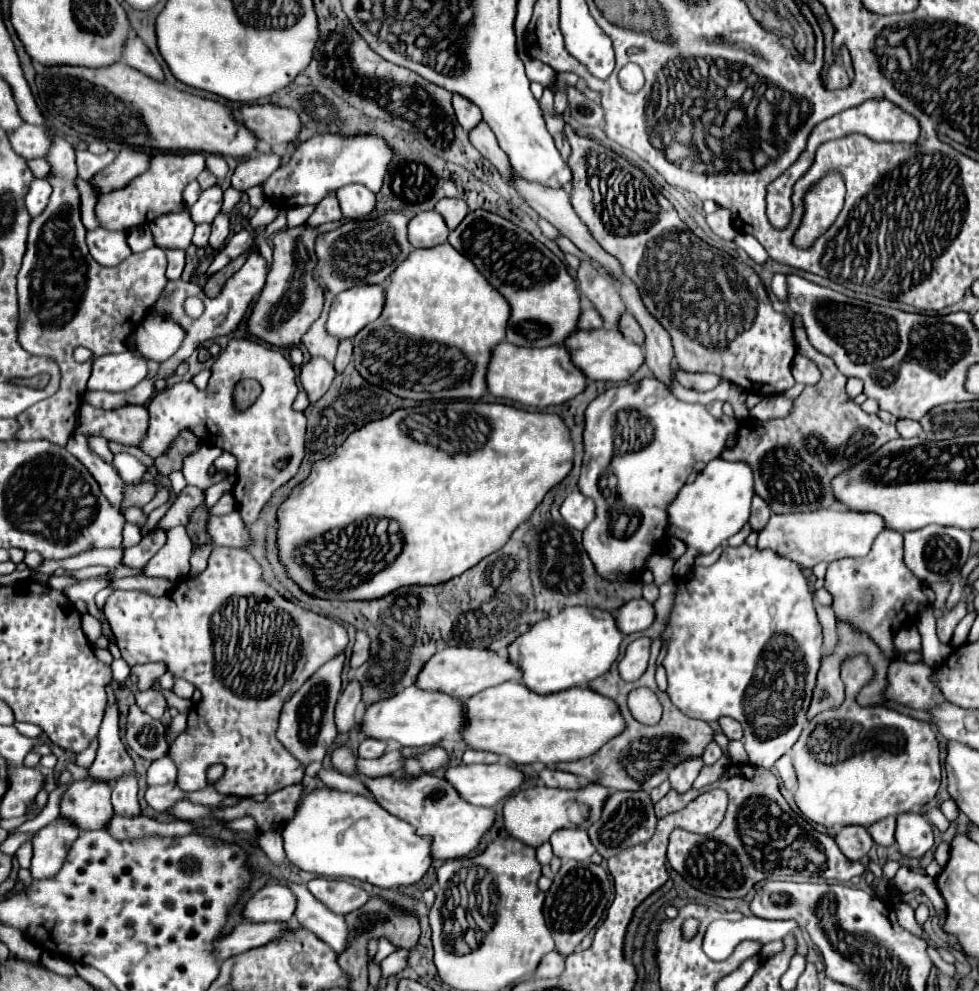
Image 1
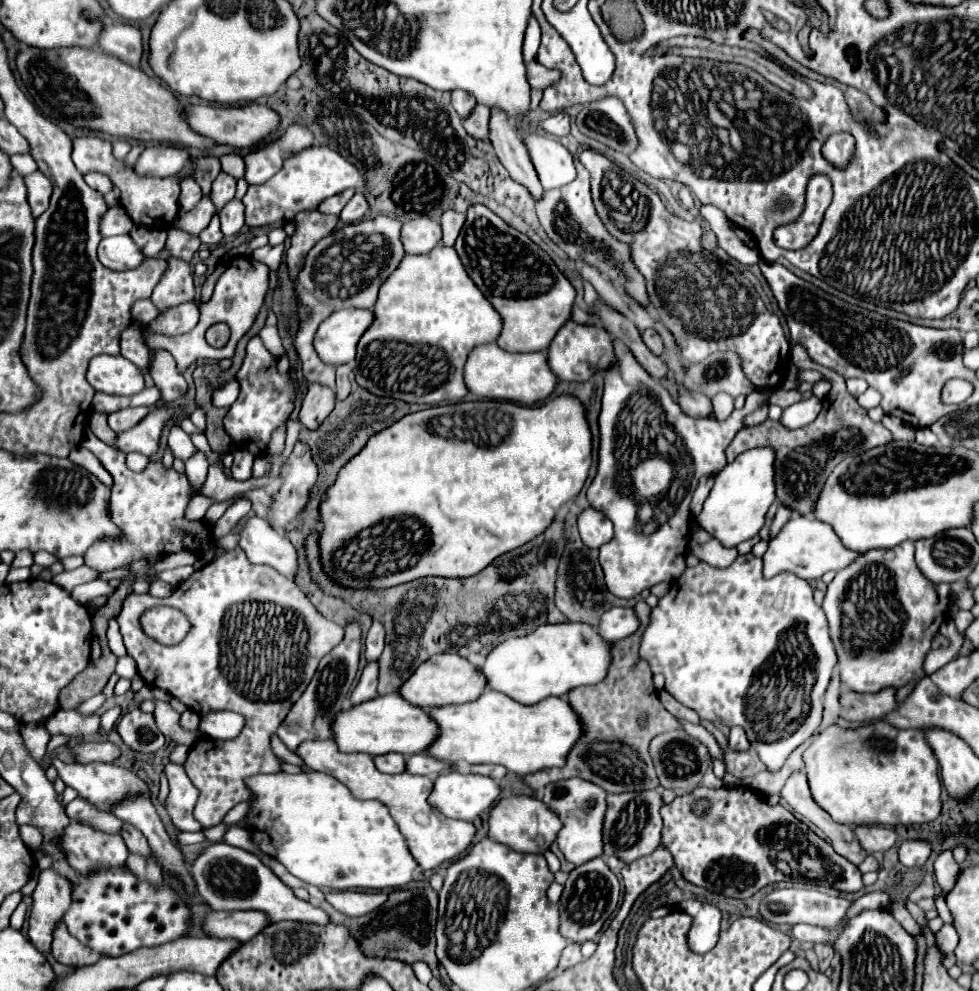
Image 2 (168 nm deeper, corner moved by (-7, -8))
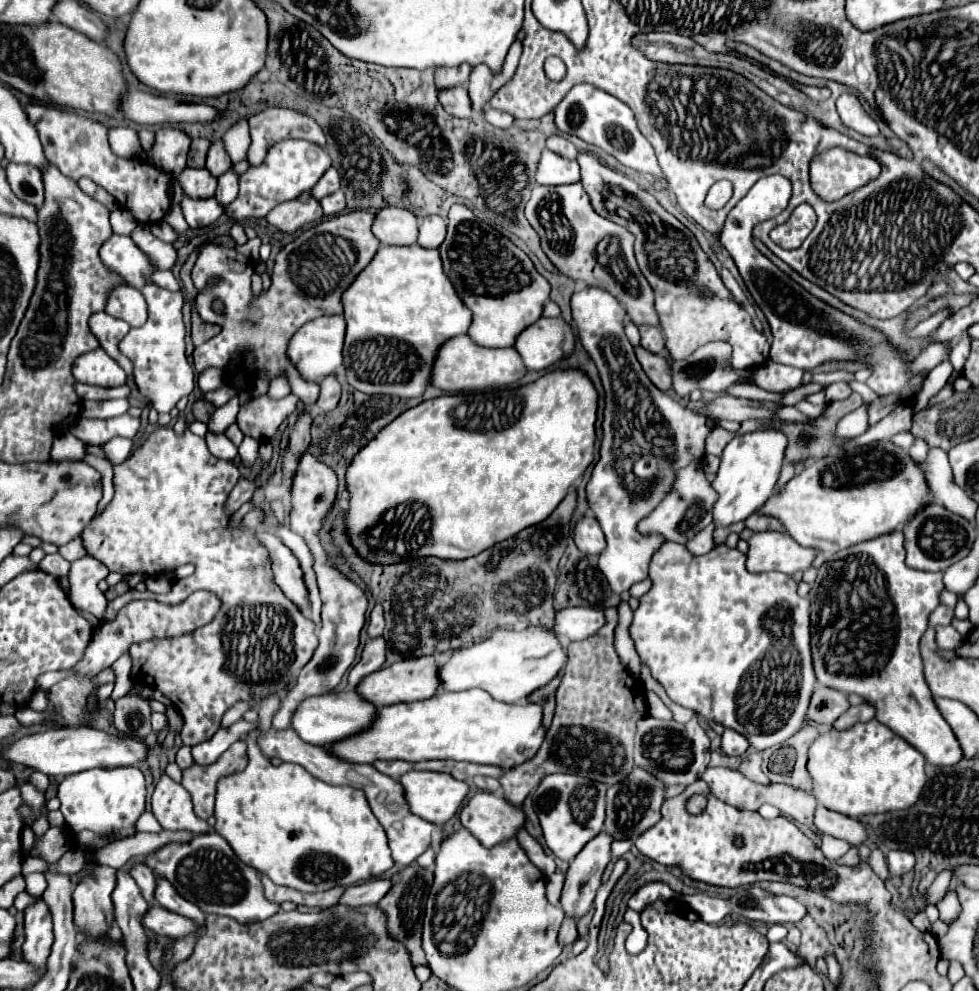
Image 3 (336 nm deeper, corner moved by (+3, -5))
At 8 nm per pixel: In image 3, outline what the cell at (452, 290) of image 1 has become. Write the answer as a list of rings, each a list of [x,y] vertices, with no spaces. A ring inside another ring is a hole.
[[[418,244],[412,246],[380,246],[372,262],[354,278],[354,282],[346,288],[342,294],[342,306],[344,306],[344,320],[346,320],[346,338],[344,338],[344,368],[346,368],[346,378],[348,384],[358,388],[364,394],[392,394],[392,396],[402,396],[402,398],[414,398],[424,392],[428,386],[430,378],[430,364],[434,364],[434,350],[438,350],[438,344],[446,342],[450,336],[460,336],[466,334],[470,328],[470,310],[458,300],[458,294],[454,292],[450,280],[446,280],[442,272],[442,260],[438,250],[426,250]]]

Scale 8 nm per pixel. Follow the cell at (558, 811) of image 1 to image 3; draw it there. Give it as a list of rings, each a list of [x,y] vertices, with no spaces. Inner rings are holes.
[[[476,792],[460,810],[460,822],[486,848],[514,838],[524,826],[522,808],[514,808],[500,794]]]

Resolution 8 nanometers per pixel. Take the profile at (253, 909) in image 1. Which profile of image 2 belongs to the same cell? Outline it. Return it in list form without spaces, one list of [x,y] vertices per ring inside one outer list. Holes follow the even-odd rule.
[[[210,911],[204,921],[204,929],[212,937],[220,939],[254,939],[270,923],[270,917],[262,911]]]

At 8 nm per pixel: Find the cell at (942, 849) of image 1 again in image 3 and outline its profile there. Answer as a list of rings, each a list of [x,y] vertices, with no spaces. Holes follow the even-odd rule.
[[[950,890],[942,900],[942,904],[938,904],[938,910],[940,910],[940,920],[946,924],[952,924],[960,914],[960,902],[956,898],[956,892]]]

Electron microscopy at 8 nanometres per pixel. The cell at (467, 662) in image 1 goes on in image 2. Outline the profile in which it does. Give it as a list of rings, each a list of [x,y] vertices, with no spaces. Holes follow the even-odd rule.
[[[434,655],[432,659],[424,661],[412,675],[412,679],[408,679],[408,683],[404,683],[402,691],[404,699],[408,699],[410,703],[416,703],[418,707],[426,707],[426,709],[434,709],[434,707],[444,707],[444,705],[452,705],[452,703],[468,703],[478,699],[488,687],[488,679],[484,677],[484,673],[480,671],[480,667],[476,667],[474,663],[470,663],[468,659],[460,657],[460,655]]]

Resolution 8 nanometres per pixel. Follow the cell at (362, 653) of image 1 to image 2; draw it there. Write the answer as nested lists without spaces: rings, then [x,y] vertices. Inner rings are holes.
[[[374,621],[368,635],[366,635],[366,651],[364,651],[366,661],[368,663],[376,661],[380,657],[382,649],[384,649],[384,627],[382,627],[382,623]]]

